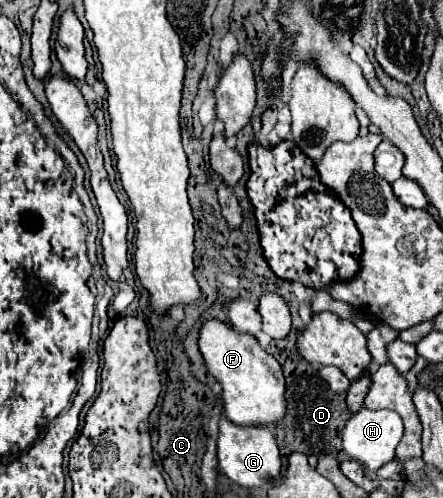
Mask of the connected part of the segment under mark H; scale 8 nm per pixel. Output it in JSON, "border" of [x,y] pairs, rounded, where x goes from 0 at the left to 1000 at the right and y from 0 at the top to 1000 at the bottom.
{"border":[[[817,815],[777,851],[772,900],[795,924],[808,924],[831,944],[849,948],[858,936],[867,936],[871,928],[889,924],[889,904],[894,904],[894,896],[898,896],[898,888],[907,880],[907,867],[912,867],[907,839],[898,839],[894,827],[880,827],[880,823],[831,823],[831,819]]]}

